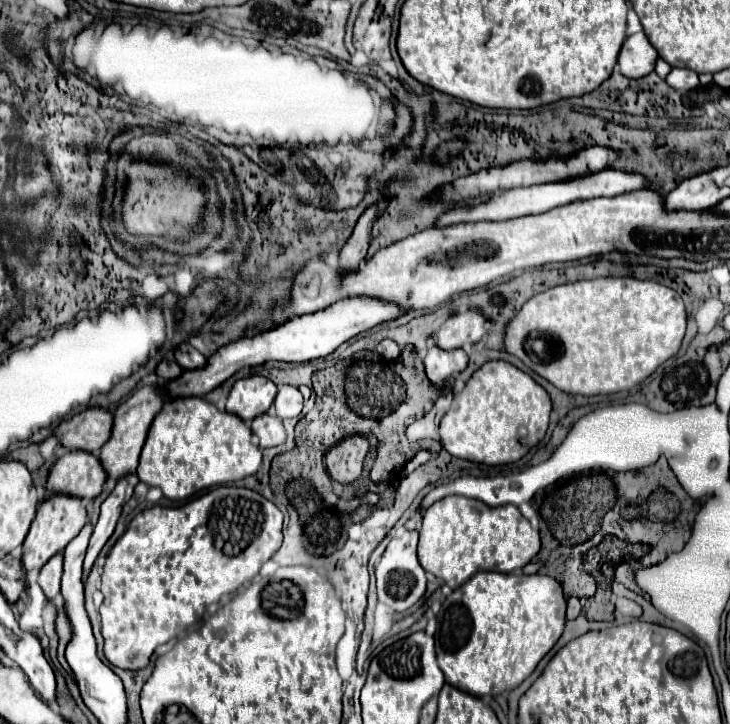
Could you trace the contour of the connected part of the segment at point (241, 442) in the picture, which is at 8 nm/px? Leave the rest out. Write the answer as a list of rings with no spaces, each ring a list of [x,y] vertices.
[[[201,397],[169,401],[153,419],[143,445],[137,477],[149,487],[161,487],[163,495],[181,501],[213,485],[245,479],[261,467],[261,451],[251,443],[251,429],[231,413],[221,413]]]

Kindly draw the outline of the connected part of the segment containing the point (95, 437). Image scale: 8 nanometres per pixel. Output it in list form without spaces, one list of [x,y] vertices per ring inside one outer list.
[[[85,409],[57,427],[59,443],[71,451],[87,451],[97,455],[109,439],[113,415],[107,409]]]

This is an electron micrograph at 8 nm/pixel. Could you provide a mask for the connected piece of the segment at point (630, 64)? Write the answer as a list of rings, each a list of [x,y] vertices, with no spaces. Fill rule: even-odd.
[[[639,31],[631,37],[627,37],[623,43],[623,49],[619,53],[621,73],[629,79],[641,79],[655,69],[657,57],[659,55],[657,55],[655,47],[649,43],[645,33]]]

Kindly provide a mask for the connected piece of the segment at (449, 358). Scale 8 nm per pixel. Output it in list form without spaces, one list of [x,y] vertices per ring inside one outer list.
[[[431,347],[425,357],[425,373],[433,385],[441,385],[445,379],[461,373],[467,367],[467,353],[463,349],[443,351]]]

